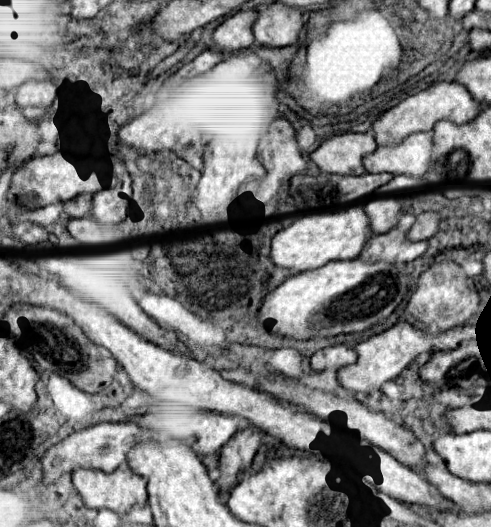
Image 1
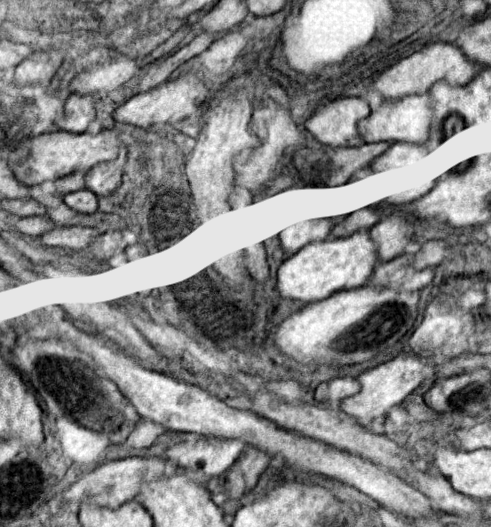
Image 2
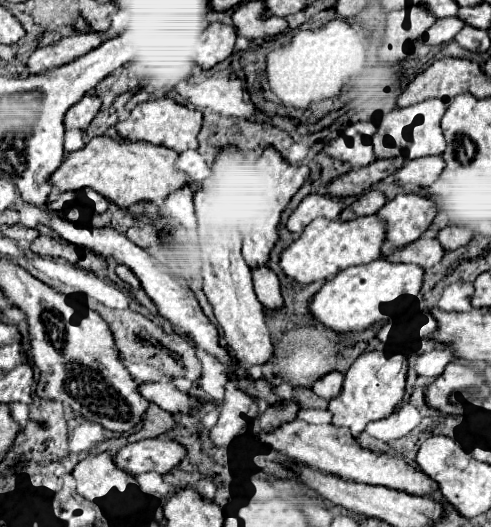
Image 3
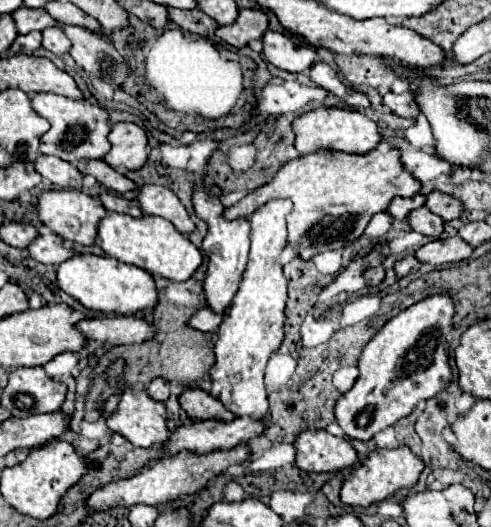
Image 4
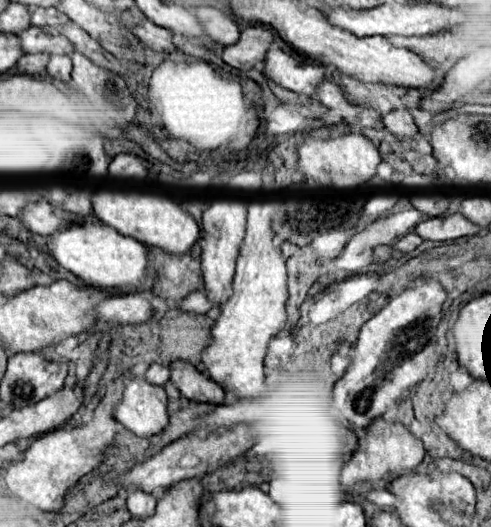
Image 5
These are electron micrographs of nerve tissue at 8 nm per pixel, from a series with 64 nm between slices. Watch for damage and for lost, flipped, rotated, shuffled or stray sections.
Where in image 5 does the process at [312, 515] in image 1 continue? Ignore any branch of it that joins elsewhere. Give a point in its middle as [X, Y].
[254, 519]

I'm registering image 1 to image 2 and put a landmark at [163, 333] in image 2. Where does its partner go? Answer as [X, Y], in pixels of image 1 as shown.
[159, 304]

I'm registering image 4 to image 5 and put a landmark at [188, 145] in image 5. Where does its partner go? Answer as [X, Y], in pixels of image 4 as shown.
[187, 116]

